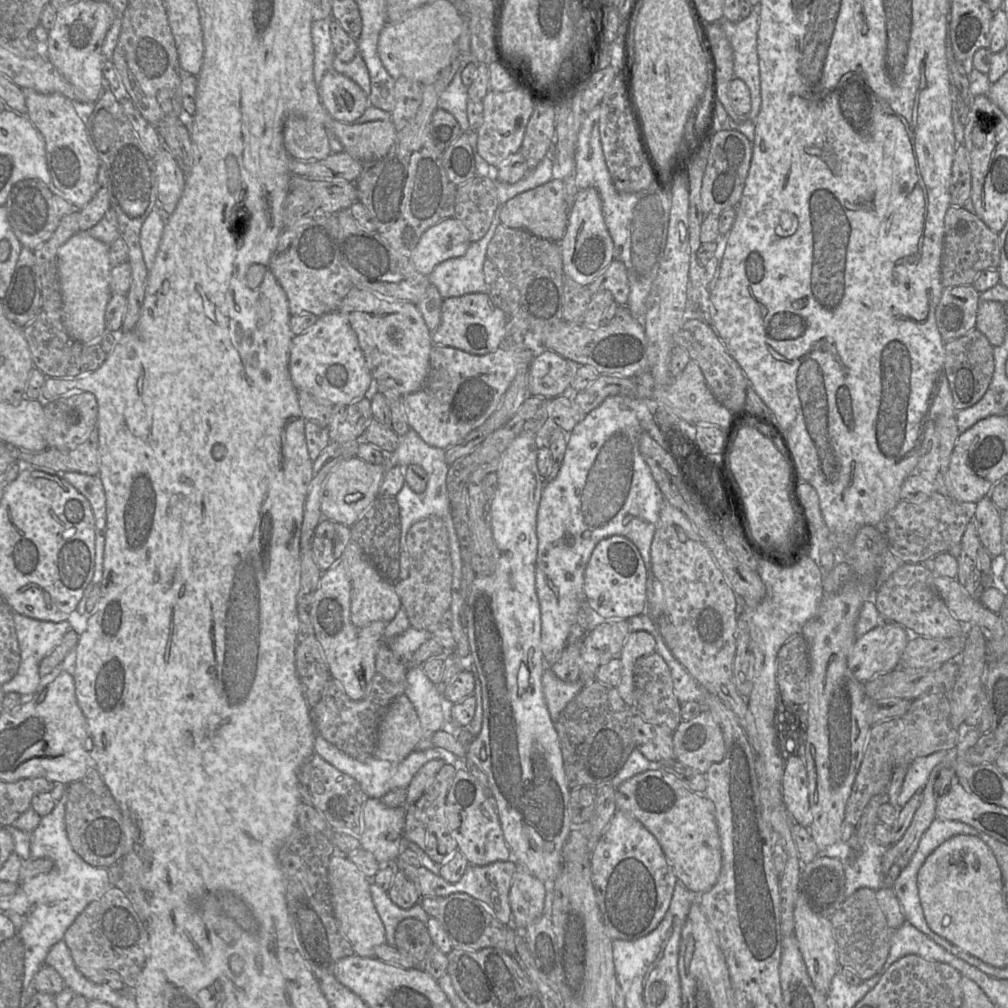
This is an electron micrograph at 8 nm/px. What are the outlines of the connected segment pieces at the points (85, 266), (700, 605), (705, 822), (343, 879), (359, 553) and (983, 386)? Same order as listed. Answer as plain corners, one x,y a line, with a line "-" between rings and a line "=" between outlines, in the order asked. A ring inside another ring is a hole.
79,232
59,248
57,266
63,298
63,322
68,334
83,343
100,339
107,332
105,311
112,295
109,246
86,232
=
665,499
651,543
650,557
646,613
653,620
672,655
693,679
707,693
721,700
738,720
743,720
748,711
748,704
735,687
732,667
736,649
737,619
745,610
745,606
731,589
688,517
=
647,770
616,789
615,803
655,837
674,874
688,890
705,893
716,884
722,868
721,842
715,807
706,795
692,792
669,773
=
338,849
330,859
328,877
340,932
351,943
354,955
374,957
375,949
386,943
386,933
371,897
369,879
=
354,541
346,546
339,562
347,570
351,583
351,621
357,627
364,627
374,621
390,622
401,609
401,600
394,588
394,582
386,579
=
973,329
964,336
945,342
943,374
948,380
954,408
959,411
976,404
986,393
994,373
994,347
986,336

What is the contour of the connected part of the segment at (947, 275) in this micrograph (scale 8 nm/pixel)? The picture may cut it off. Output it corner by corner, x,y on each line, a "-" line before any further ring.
950,206
944,216
941,256
941,279
944,288
972,285
977,276
987,270
998,270
1000,246
993,232
975,213
963,207

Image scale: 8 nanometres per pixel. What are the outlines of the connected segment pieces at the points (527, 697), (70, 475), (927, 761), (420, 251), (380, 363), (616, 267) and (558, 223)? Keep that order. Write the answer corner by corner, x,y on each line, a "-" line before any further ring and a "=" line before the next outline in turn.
536,432
521,433
501,457
496,471
498,486
490,500
490,526
500,557
491,574
476,577
466,590
461,610
461,624
470,652
467,669
473,672
481,692
483,718
479,733
467,746
444,730
437,731
432,737
425,736
413,704
405,695
400,695
391,702
379,724
374,757
389,763
399,763
413,751
436,748
452,753
459,761
475,763
487,777
487,786
495,800
513,862
548,884
561,873
562,851
573,825
569,808
570,788
560,740
542,689
546,661
541,650
541,612
535,585
535,568
538,550
537,510
546,482
536,464
536,437
=
63,472
60,477
76,488
89,501
95,517
95,576
94,583
100,585
103,575
106,528
106,495
99,476
78,472
=
941,750
927,756
917,757
908,764
901,791
897,797
898,807
908,801
926,785
932,770
941,763
950,750
=
447,218
423,233
410,260
420,274
428,276
441,262
463,256
471,243
464,224
=
353,287
337,311
347,318
355,332
375,384
382,384
402,397
423,387
434,344
432,331
415,304
390,300
=
618,259
613,260
605,271
586,287
592,294
599,290
608,290
617,304
626,305
629,284
624,264
=
553,178
545,184
516,195
500,206
499,220
506,227
523,229
554,243
560,242
568,223
564,182

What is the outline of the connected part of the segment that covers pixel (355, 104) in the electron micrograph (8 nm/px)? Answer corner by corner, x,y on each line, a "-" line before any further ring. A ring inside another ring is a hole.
334,69
325,73
318,89
325,110
343,123
355,123
371,106
368,95
359,85

